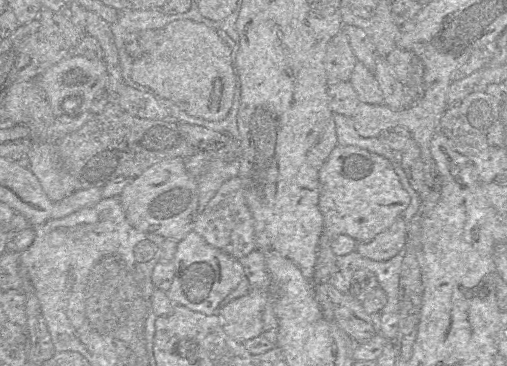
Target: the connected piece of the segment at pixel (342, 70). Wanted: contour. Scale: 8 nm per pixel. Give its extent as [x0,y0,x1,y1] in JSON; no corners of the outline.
[324,30,358,83]

